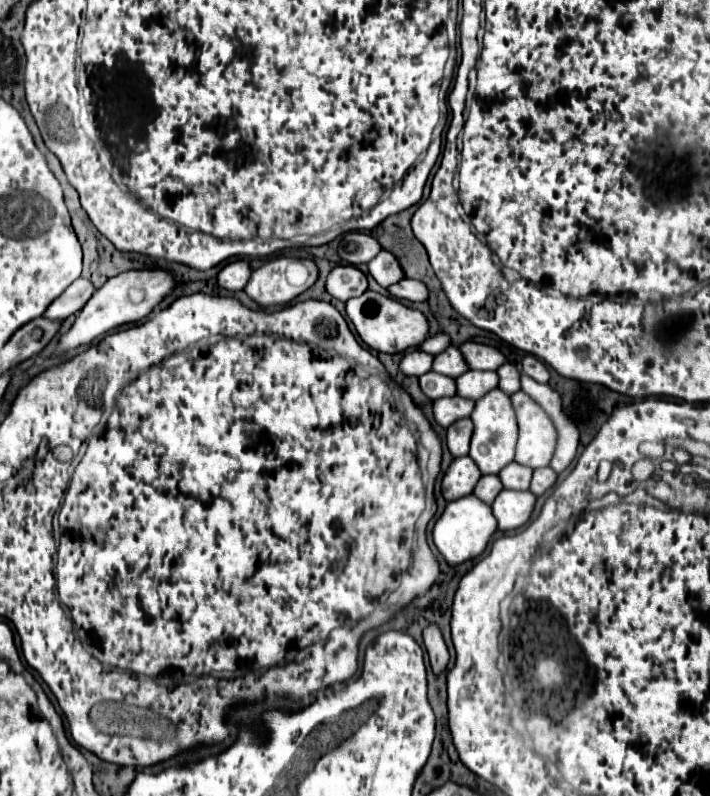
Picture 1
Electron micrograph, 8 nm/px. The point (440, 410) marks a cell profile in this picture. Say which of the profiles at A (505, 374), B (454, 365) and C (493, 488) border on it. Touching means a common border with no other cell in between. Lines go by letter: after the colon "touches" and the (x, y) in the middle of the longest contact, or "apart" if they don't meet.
A: apart
B: apart
C: apart

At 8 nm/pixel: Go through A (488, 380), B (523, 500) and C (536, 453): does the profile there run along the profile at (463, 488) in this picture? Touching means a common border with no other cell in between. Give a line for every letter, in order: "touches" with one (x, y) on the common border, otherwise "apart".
A: apart
B: apart
C: apart

